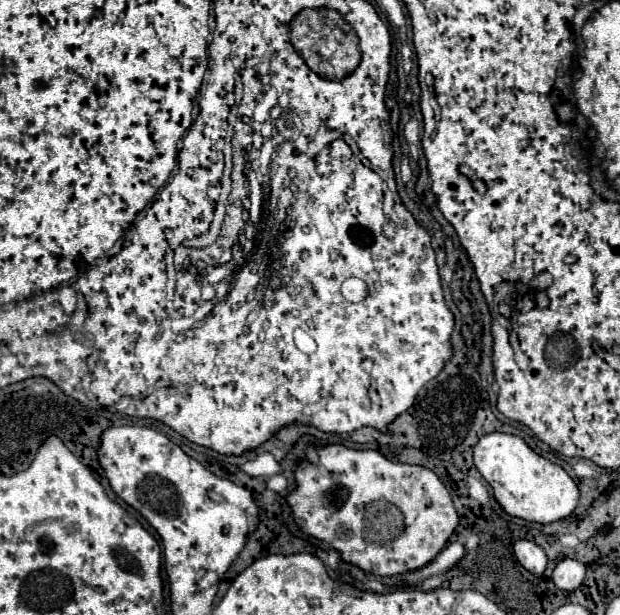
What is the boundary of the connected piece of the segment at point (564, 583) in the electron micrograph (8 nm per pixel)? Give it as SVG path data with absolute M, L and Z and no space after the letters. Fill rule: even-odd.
M561 559L553 571L553 583L563 591L575 591L585 579L585 565L575 559Z

